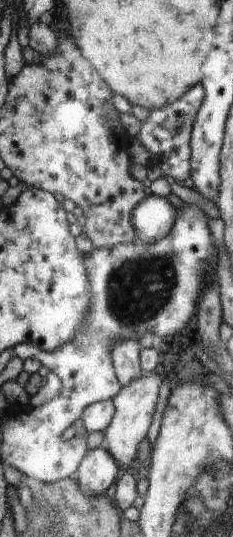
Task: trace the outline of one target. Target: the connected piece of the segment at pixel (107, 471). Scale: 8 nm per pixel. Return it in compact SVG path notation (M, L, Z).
M102 448L88 449L76 472L80 490L88 496L108 493L110 484L114 484L118 466L112 455Z

